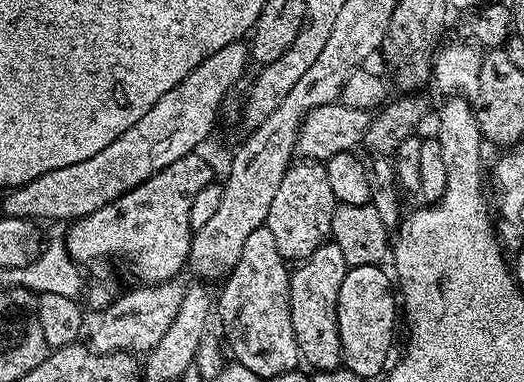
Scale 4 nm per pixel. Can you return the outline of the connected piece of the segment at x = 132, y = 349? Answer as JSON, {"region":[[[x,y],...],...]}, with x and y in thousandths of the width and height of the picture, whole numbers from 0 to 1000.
{"region":[[[330,730],[309,743],[258,749],[265,754],[239,767],[237,775],[221,772],[212,793],[187,819],[189,851],[174,869],[172,908],[195,924],[279,927],[286,921],[292,906],[300,906],[300,895],[307,895],[307,885],[315,885],[315,864],[330,853],[330,838],[345,812],[353,754],[342,741],[340,730]]]}

